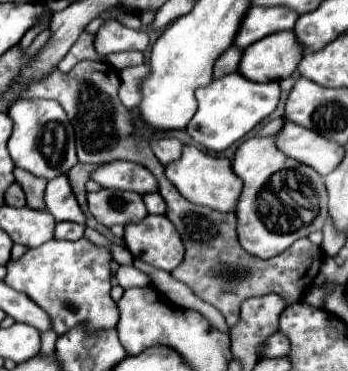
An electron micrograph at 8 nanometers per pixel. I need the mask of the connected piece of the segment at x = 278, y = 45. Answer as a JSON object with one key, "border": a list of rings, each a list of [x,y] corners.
{"border":[[[291,30],[275,32],[243,50],[237,72],[251,82],[279,82],[295,72],[303,54]]]}

